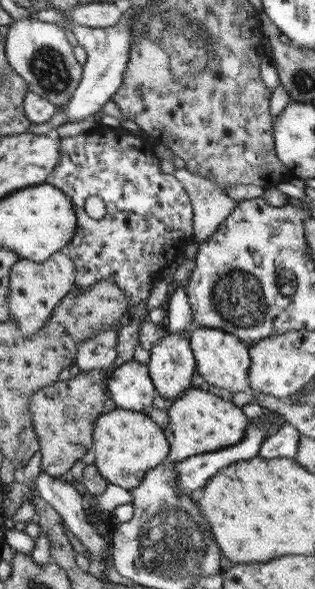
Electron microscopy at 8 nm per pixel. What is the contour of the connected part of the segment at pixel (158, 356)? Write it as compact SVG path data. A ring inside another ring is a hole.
M167 332L150 347L148 375L160 398L167 403L189 389L195 360L188 340L182 334Z

